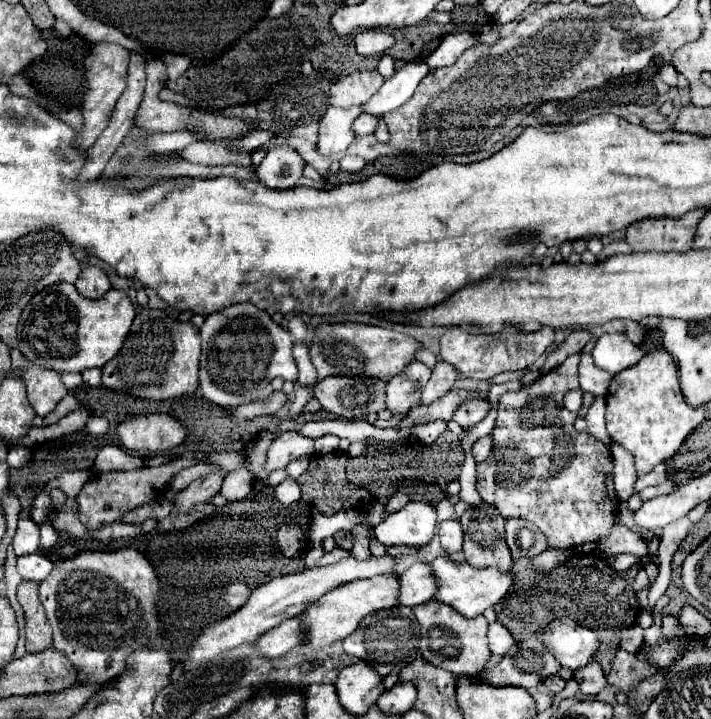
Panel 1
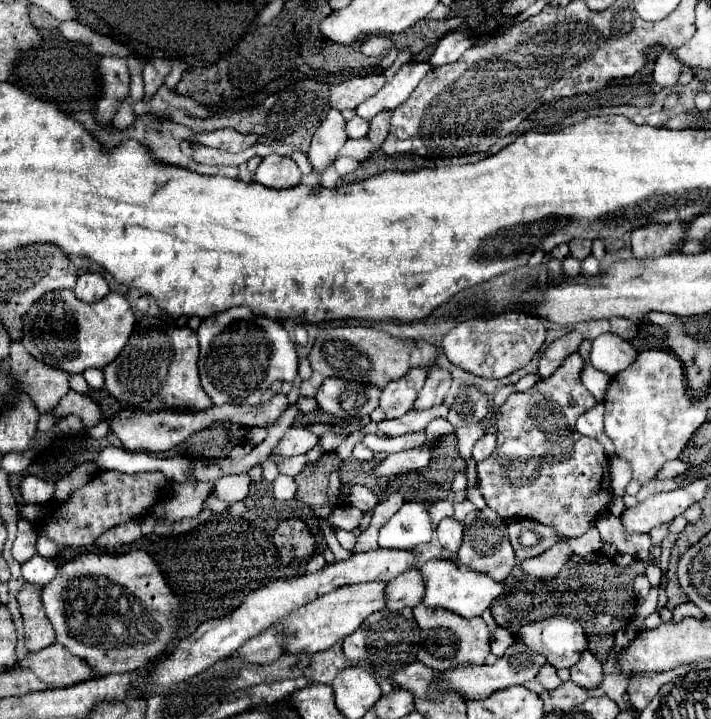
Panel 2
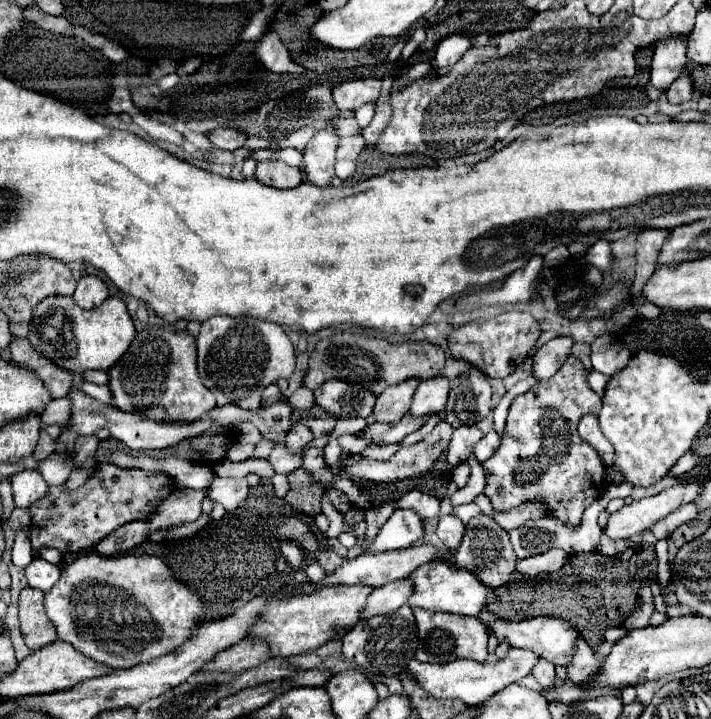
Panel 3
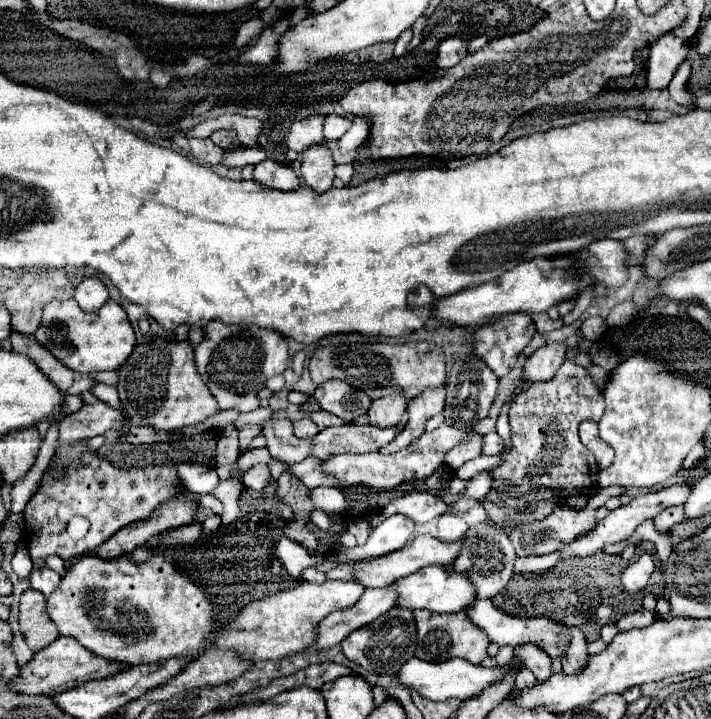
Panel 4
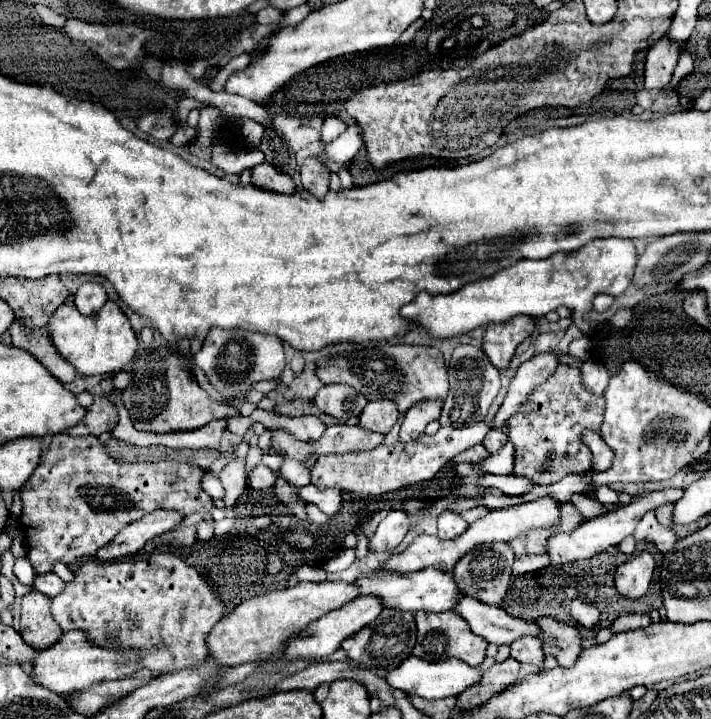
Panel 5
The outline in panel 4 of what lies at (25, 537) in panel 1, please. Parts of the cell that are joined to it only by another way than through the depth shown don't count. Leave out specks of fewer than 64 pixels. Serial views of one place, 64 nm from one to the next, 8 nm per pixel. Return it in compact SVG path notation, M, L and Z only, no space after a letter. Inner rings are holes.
M26 546L18 548L14 552L14 558L12 558L12 570L18 574L18 578L28 578L30 572L32 572L32 560L28 556L28 550Z

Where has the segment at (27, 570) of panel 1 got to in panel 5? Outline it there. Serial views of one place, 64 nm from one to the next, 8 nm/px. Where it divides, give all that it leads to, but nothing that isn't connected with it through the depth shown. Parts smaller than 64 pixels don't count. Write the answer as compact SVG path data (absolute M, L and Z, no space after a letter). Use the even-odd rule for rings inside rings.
M54 572L44 574L44 576L36 576L36 580L34 580L34 588L36 588L38 592L50 596L50 598L58 596L58 594L64 590L64 586L66 586L66 584L64 584Z

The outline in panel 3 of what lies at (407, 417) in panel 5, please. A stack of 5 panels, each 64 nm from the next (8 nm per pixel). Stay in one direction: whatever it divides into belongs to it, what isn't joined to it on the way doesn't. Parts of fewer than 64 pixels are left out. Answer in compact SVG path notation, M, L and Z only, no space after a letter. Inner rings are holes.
M440 376L440 380L428 380L428 384L420 384L410 406L410 414L414 418L424 418L436 414L444 408L448 398L448 380ZM396 442L396 444L382 446L382 448L366 448L366 450L360 452L360 454L362 454L362 456L372 456L372 458L378 458L378 460L386 460L386 458L394 456L400 448L402 448L402 442Z

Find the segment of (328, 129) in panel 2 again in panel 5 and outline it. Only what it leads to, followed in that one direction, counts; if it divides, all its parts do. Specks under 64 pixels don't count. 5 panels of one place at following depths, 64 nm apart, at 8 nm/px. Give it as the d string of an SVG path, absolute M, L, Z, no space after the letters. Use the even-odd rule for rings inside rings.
M308 158L302 166L302 188L314 194L316 198L324 198L328 194L328 182L330 182L330 172L324 166L320 158Z

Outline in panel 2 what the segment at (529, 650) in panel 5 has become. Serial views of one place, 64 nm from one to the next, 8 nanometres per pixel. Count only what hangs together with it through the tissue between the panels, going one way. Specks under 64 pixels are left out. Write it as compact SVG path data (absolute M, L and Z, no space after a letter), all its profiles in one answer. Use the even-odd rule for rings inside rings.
M544 664L536 676L536 680L546 688L546 690L552 690L556 686L560 686L560 678L556 674L556 668L552 668L550 664Z

